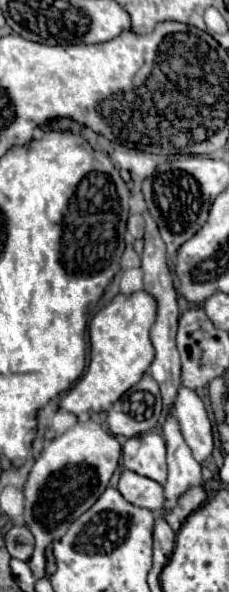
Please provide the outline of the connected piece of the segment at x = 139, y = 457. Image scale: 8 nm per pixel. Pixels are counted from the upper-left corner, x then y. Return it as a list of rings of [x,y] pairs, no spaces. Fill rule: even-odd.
[[[145,432],[129,438],[123,446],[123,464],[127,470],[165,484],[167,464],[163,436],[157,432]]]

